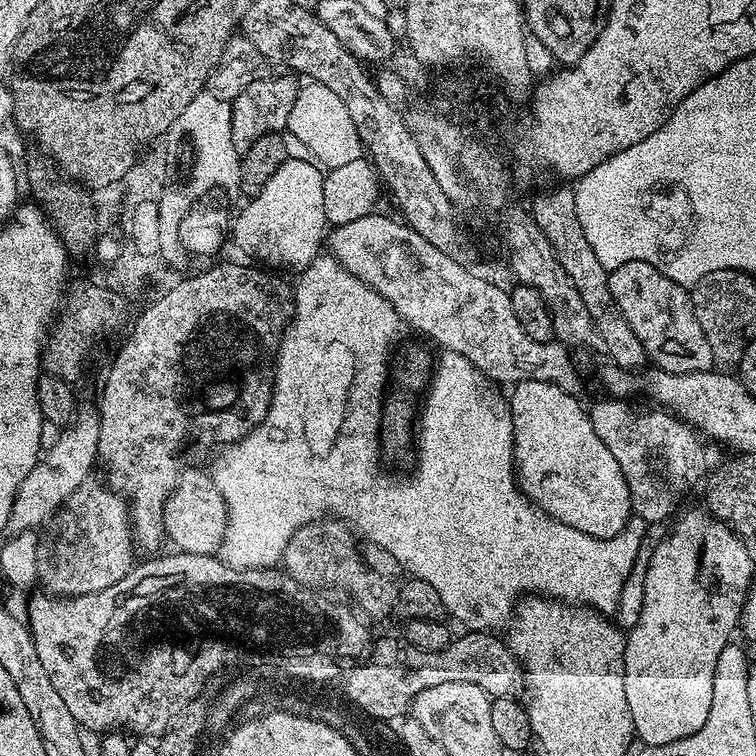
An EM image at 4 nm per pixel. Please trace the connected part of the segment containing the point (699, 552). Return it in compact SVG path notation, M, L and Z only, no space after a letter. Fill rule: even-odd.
M707 511L688 512L676 524L676 529L661 542L652 548L652 557L649 560L649 570L646 572L645 597L642 603L641 617L633 628L627 629L624 642L624 681L626 682L626 700L630 702L632 727L635 735L643 743L659 746L673 744L693 736L702 726L706 726L706 718L710 714L710 706L714 698L714 670L718 662L718 654L733 639L732 631L737 631L740 623L740 611L744 609L744 599L748 596L748 587L754 583L752 576L752 556L743 539L737 536L723 520L713 518Z

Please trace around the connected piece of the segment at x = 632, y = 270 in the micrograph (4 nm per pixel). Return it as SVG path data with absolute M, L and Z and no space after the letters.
M622 262L608 274L610 292L618 309L645 348L647 359L664 372L706 372L713 367L710 342L698 326L692 293L685 285L674 282L654 270L650 262Z

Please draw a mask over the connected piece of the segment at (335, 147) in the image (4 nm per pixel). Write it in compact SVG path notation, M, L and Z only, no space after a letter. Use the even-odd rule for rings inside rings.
M316 81L301 85L298 98L290 110L287 133L290 133L311 153L309 155L327 169L344 166L363 157L363 144L358 138L350 112L328 86ZM326 165L326 166L325 166Z

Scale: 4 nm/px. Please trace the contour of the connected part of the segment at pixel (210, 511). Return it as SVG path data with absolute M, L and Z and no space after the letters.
M192 466L187 470L180 473L180 480L177 481L176 485L172 487L172 492L166 498L166 502L164 503L164 533L167 536L169 541L173 540L175 547L182 552L189 552L190 554L202 554L202 555L213 555L219 553L220 543L224 541L224 531L226 530L226 526L228 525L228 511L226 510L226 504L224 499L222 498L220 491L218 490L216 484L213 482L211 475L207 471L204 472L200 469L200 466Z

